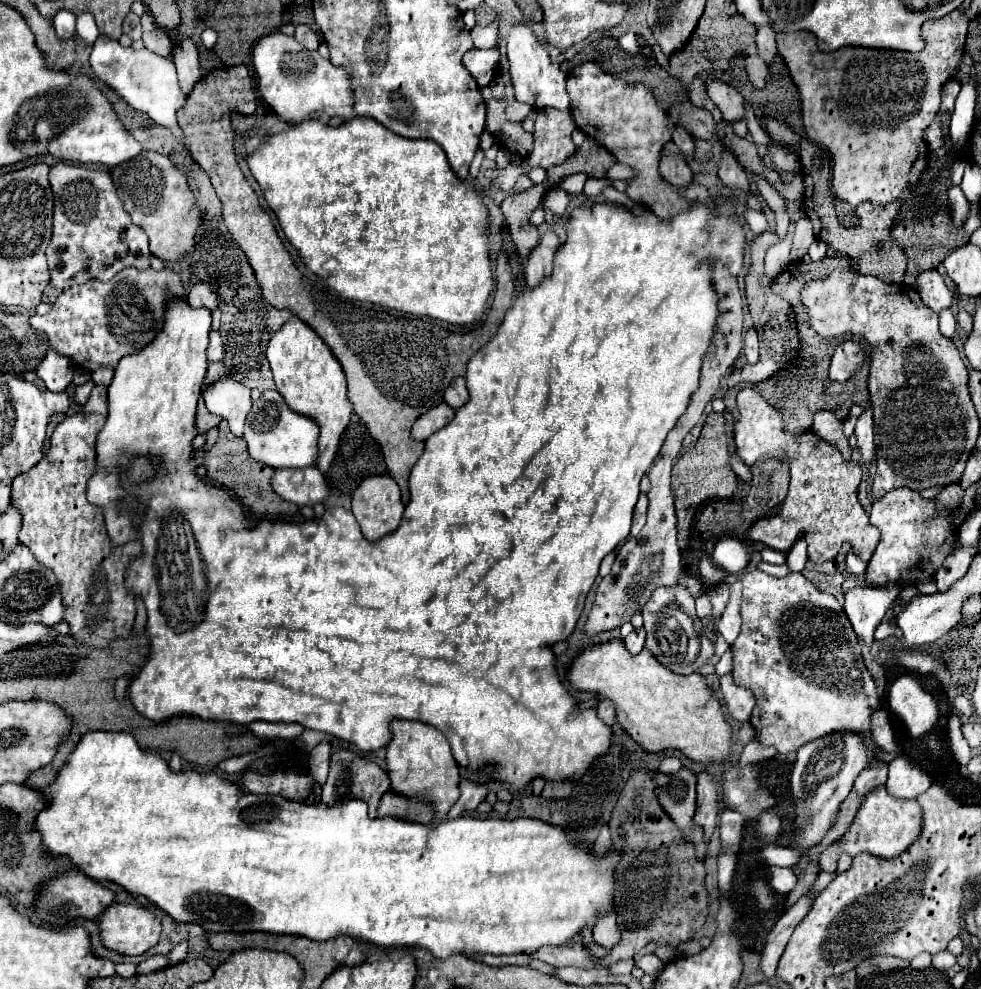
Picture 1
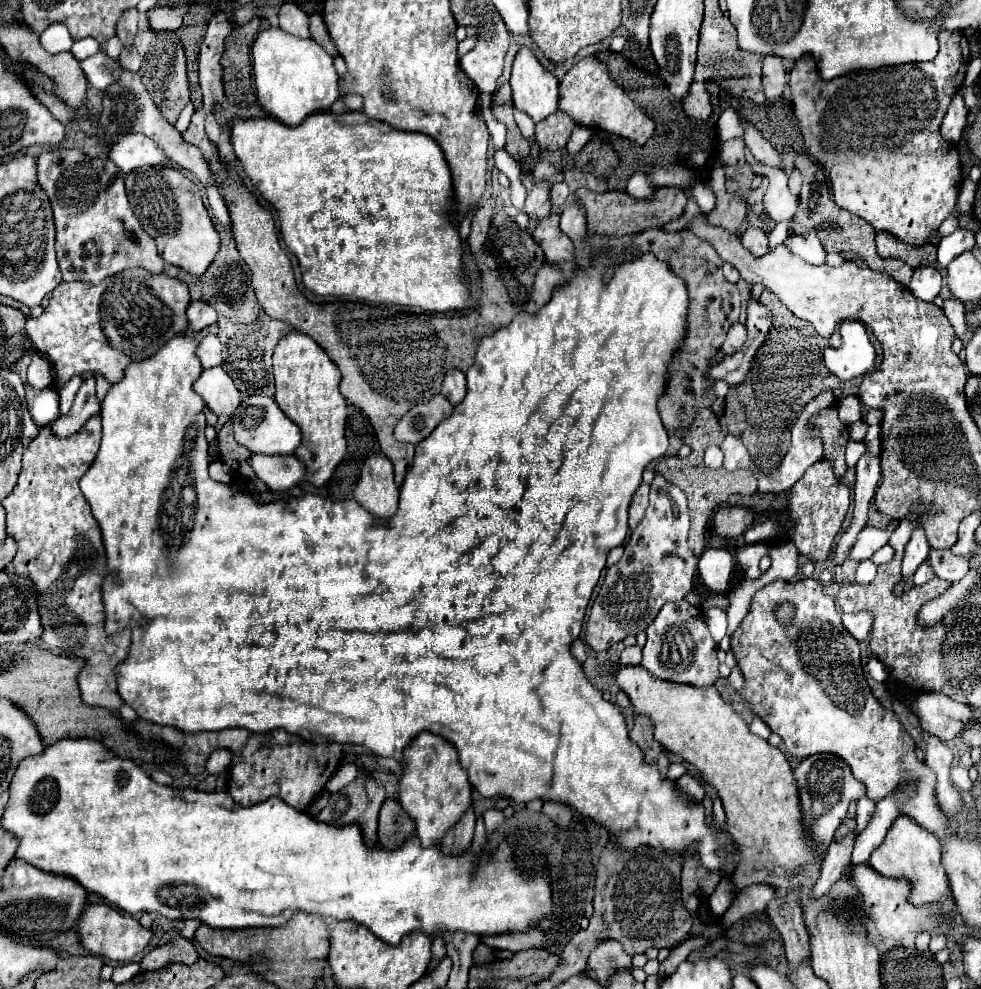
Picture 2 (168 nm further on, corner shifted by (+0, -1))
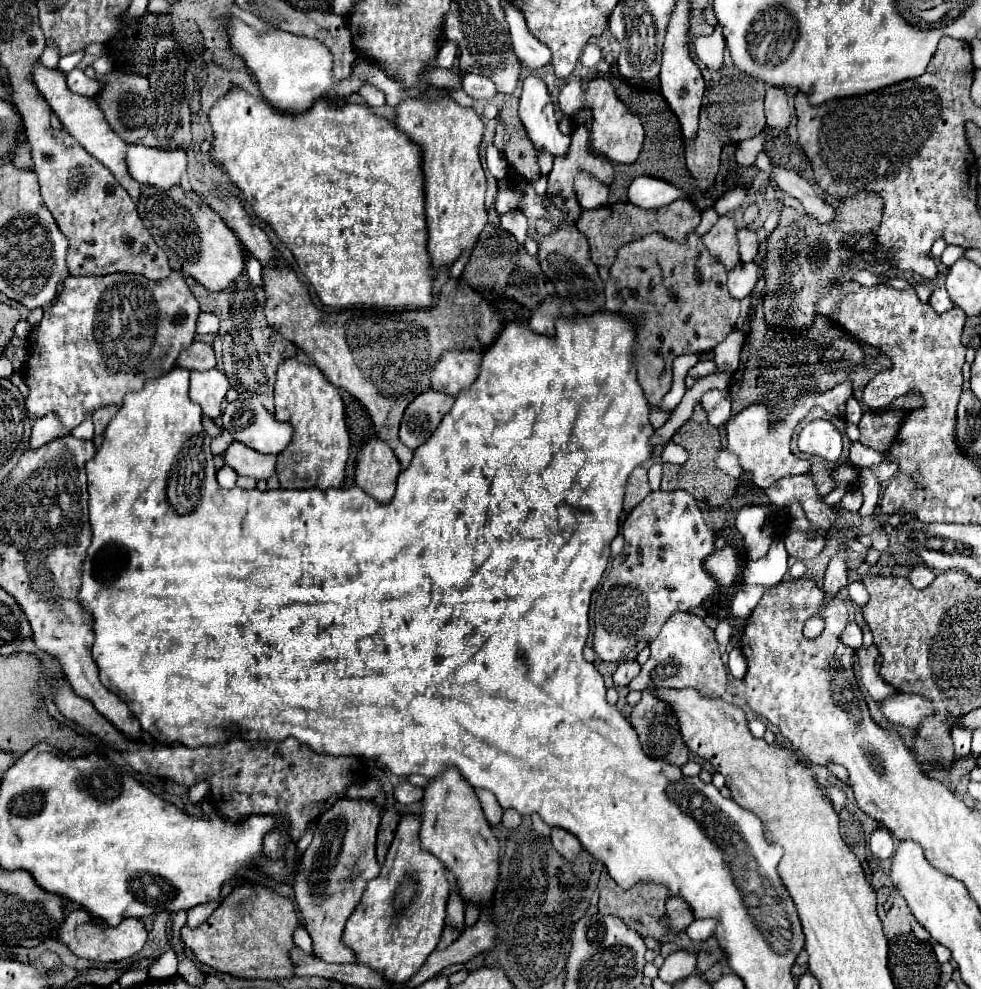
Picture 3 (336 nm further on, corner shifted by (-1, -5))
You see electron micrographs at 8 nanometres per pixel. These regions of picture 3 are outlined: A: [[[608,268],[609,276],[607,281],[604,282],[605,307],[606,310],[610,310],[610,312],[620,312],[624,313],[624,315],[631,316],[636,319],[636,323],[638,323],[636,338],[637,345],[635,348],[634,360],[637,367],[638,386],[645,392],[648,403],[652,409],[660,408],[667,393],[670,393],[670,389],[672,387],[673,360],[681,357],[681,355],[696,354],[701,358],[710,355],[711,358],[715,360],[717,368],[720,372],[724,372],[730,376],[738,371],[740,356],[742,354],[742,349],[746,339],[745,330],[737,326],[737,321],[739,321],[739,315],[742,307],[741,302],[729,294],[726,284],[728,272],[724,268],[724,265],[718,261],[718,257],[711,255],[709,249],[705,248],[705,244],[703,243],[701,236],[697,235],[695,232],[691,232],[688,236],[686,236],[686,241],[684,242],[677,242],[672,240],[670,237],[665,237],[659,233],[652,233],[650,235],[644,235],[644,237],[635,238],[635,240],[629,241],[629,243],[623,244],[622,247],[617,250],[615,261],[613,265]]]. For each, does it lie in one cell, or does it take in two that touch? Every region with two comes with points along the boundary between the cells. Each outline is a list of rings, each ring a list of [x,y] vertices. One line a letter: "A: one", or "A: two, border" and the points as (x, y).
A: two, border (737, 327), (710, 352), (710, 355)

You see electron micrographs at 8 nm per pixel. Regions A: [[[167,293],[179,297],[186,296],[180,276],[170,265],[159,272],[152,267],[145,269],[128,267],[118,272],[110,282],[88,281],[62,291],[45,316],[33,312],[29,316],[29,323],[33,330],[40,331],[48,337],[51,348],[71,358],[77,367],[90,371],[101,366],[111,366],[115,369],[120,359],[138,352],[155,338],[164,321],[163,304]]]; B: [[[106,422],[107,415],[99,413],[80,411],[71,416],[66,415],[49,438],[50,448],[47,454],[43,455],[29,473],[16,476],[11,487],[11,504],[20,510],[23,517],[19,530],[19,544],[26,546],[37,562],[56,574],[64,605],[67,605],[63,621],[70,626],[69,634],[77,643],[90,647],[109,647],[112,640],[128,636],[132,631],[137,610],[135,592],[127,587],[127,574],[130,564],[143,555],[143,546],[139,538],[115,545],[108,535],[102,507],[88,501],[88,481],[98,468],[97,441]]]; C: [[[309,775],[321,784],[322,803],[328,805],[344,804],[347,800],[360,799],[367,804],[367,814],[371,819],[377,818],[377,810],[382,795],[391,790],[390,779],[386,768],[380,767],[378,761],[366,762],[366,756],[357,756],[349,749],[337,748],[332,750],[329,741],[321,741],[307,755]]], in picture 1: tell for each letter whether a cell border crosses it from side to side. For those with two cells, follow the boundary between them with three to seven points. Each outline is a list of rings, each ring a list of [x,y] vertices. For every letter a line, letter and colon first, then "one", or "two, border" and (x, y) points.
A: one
B: one
C: two, border (332, 750), (327, 776), (323, 785)

